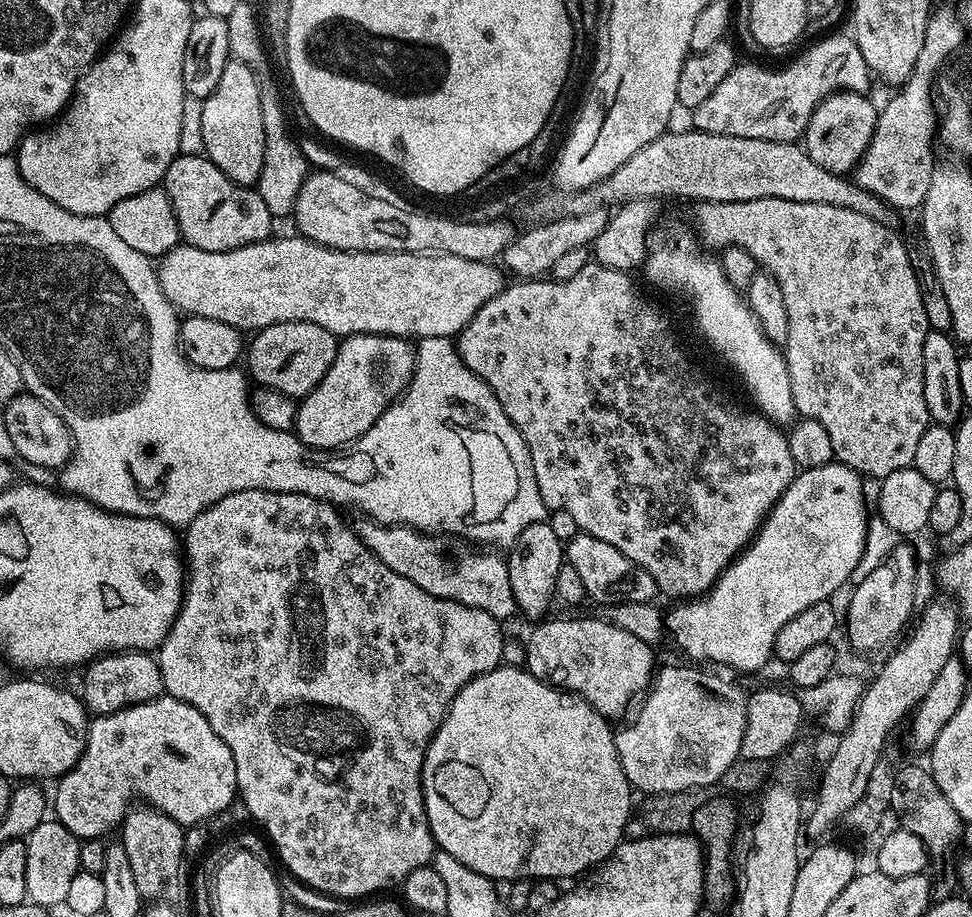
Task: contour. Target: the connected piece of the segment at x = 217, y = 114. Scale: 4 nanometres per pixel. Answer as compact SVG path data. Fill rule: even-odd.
M229 59L226 70L214 94L203 100L202 106L202 142L204 155L236 184L245 186L259 185L260 175L264 169L264 151L266 134L264 133L264 109L260 95L261 81L256 80L257 73L241 60Z

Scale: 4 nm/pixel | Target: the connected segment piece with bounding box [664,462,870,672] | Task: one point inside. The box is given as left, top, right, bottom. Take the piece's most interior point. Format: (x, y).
(812, 539)

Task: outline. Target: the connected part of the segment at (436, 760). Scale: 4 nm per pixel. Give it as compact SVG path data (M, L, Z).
M501 666L483 672L476 676L452 699L444 721L438 726L434 738L429 742L426 758L422 766L422 790L424 791L424 805L426 818L436 840L437 849L446 851L471 870L484 874L490 880L509 880L531 878L537 880L559 881L560 876L576 876L587 873L604 863L615 852L616 847L625 839L624 827L628 825L629 816L633 815L634 789L628 783L626 774L622 770L622 762L618 758L616 749L616 733L609 717L598 714L590 702L563 688L556 688L552 684L534 678L520 666Z

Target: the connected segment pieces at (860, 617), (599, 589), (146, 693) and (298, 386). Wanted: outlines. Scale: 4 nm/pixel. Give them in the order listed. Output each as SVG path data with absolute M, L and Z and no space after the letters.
M901 542L880 566L875 567L862 582L858 582L851 589L852 597L848 600L848 640L858 651L872 652L898 632L905 631L906 625L914 616L912 608L917 607L915 592L917 567L915 550L907 542Z
M577 531L573 540L566 544L566 562L574 566L576 573L582 577L586 586L588 600L597 600L600 606L609 604L625 604L626 602L652 602L658 596L654 578L646 574L642 566L630 562L622 550L614 550L610 542L602 542L602 538L594 538L590 534Z
M109 652L97 656L83 669L78 695L93 717L112 714L165 695L160 661L152 652Z
M305 320L271 324L261 328L251 340L246 348L247 371L251 379L257 385L273 388L293 398L308 396L318 386L318 382L322 382L326 370L330 370L334 362L338 343L338 337L330 330Z

